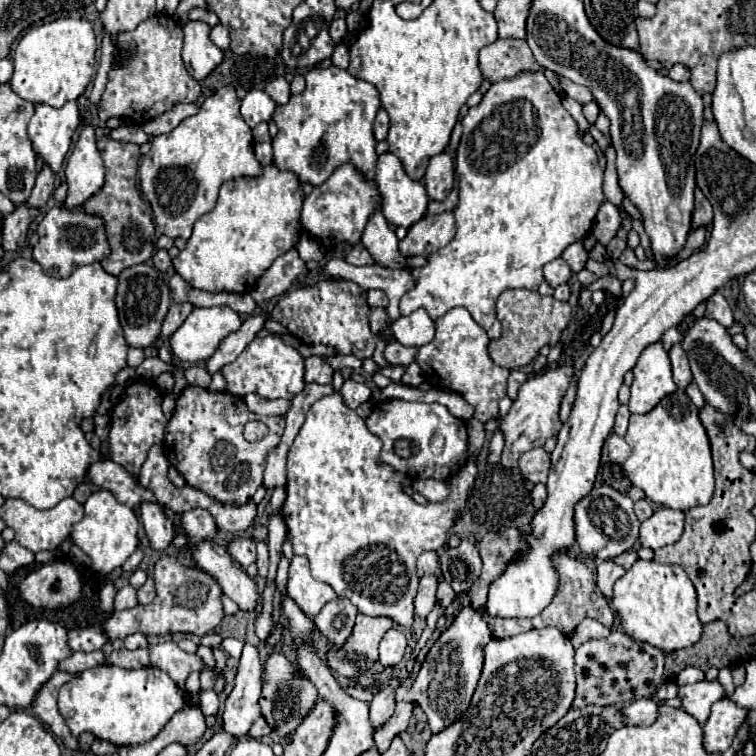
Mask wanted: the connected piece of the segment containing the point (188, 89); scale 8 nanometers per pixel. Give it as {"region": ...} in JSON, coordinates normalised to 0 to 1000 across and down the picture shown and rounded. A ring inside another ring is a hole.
{"region":[[[205,21],[187,29],[176,42],[155,45],[163,61],[179,61],[181,71],[165,82],[155,82],[144,93],[144,106],[134,130],[131,156],[173,156],[181,164],[205,156],[231,138],[261,138],[266,127],[266,114],[247,98],[239,63],[242,63],[242,37],[231,24]]]}

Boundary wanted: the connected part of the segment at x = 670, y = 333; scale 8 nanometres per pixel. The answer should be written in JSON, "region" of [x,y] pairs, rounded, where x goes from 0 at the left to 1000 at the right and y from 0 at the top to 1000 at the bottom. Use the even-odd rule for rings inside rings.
{"region":[[[885,434],[877,444],[874,444],[874,455],[877,455],[877,460],[880,463],[885,463],[890,455],[898,455],[903,450],[903,439],[898,437],[898,434]]]}

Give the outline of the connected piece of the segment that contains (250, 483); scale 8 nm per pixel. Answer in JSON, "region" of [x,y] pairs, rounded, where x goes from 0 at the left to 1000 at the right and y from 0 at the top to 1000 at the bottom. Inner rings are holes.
{"region":[[[247,511],[234,526],[234,540],[221,561],[216,598],[224,614],[239,624],[250,643],[269,648],[295,667],[324,667],[345,643],[351,619],[348,585],[332,587],[321,579],[321,561],[329,556],[345,556],[353,561],[356,571],[361,571],[361,593],[369,587],[377,569],[374,550],[343,550],[335,548],[316,524]]]}

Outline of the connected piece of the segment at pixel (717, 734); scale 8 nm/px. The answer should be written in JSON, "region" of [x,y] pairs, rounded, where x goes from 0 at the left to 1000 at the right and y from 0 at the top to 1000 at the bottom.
{"region":[[[962,923],[946,929],[946,934],[940,937],[940,947],[930,963],[933,992],[938,997],[940,995],[959,995],[967,987],[972,968],[980,963],[980,958],[985,955],[988,947],[991,947],[988,937],[980,937]]]}

